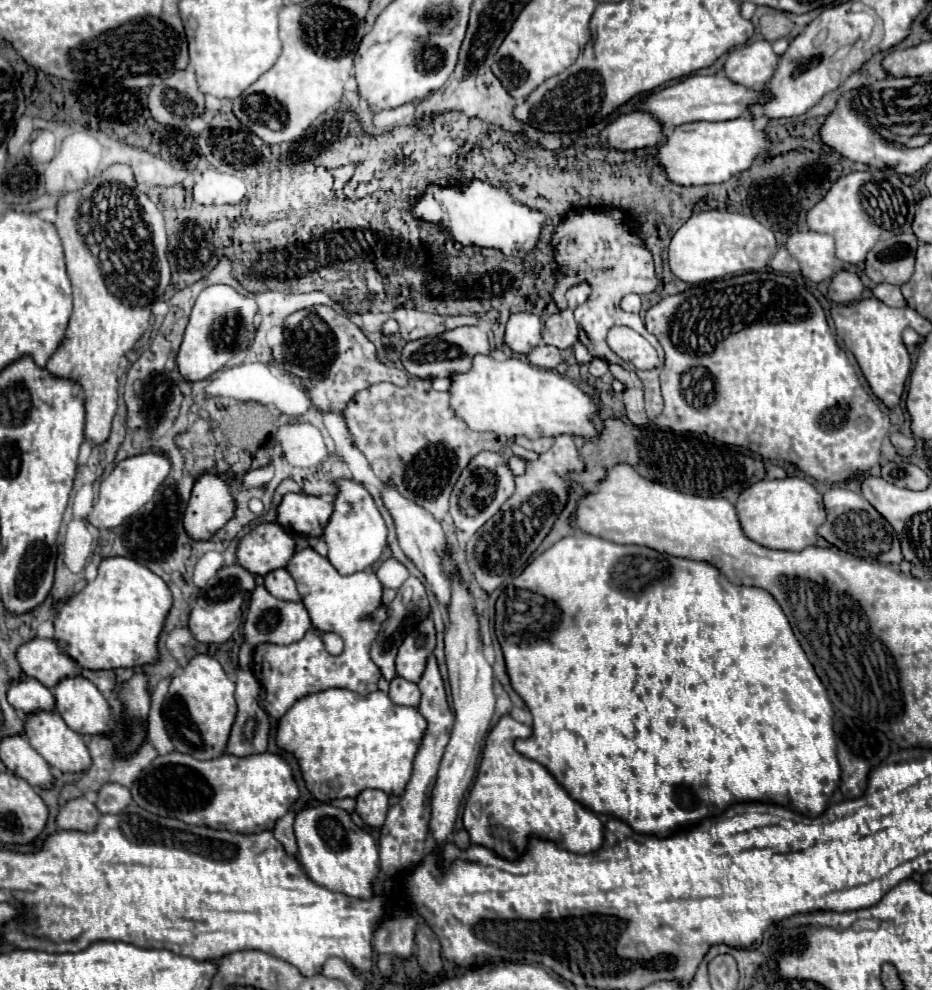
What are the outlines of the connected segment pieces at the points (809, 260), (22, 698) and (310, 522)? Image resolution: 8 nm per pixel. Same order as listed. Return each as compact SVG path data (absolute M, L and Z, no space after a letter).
M812 230L792 232L786 248L798 260L802 276L812 282L822 282L830 278L838 266L834 240L828 234L818 234Z
M22 676L20 680L10 684L8 702L16 708L16 712L26 714L26 716L56 708L52 690L46 688L44 684L40 684L38 680L26 678L26 676Z
M286 494L280 508L278 508L278 524L286 530L308 534L308 536L322 536L328 520L332 516L332 502L312 496L312 494Z

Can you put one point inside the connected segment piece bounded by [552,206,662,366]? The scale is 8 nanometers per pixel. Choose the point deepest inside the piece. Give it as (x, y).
(596, 243)

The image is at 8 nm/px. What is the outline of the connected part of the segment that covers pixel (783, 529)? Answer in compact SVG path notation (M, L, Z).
M804 478L760 480L746 488L736 502L742 532L760 546L774 550L804 550L818 540L818 526L824 522L824 502L818 490Z

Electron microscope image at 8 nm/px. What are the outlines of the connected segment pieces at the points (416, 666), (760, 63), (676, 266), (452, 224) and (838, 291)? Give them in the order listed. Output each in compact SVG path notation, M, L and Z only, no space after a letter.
M428 618L420 622L410 636L404 638L396 656L396 674L410 682L418 682L426 668L428 654L434 652L434 644L436 644L436 632L432 620Z
M756 40L752 44L734 48L728 52L726 76L738 84L748 84L750 88L764 86L778 66L778 54L766 40Z
M708 210L708 212L700 212L694 214L674 236L668 248L668 264L670 270L676 278L684 280L684 282L696 285L702 282L710 282L724 278L726 275L742 275L748 272L758 272L764 270L772 256L776 254L776 240L770 228L764 228L758 220L754 220L752 216L746 214L736 214L736 212L720 212L720 210Z
M472 180L468 184L456 184L448 188L428 186L426 194L414 204L414 216L438 224L464 246L474 244L480 248L498 248L506 256L520 258L532 252L544 224L542 212L534 212L528 206L514 202L504 188L496 188L482 180Z
M842 270L838 272L828 288L828 298L836 304L848 304L854 300L860 300L864 292L864 284L856 272Z

